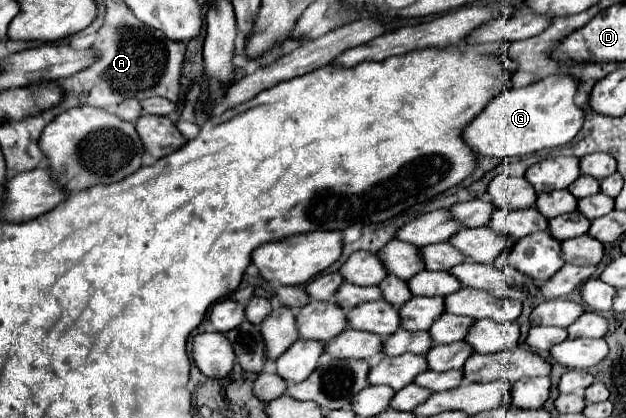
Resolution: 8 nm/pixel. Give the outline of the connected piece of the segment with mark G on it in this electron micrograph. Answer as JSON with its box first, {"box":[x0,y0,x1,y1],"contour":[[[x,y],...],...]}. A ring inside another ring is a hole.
{"box":[465,75,585,157],"contour":[[[549,75],[521,89],[507,89],[465,127],[465,143],[481,157],[523,157],[541,149],[561,147],[583,129],[585,111],[573,103],[579,81],[571,75]]]}

